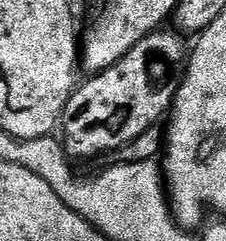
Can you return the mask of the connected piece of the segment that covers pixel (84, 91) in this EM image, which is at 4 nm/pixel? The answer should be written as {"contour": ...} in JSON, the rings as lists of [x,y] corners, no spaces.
{"contour":[[[161,29],[146,36],[141,43],[134,45],[130,53],[123,57],[110,69],[101,71],[88,77],[73,90],[71,97],[62,116],[62,142],[67,154],[73,160],[92,159],[95,155],[104,155],[107,151],[116,153],[121,147],[132,143],[141,137],[146,129],[161,122],[171,112],[172,102],[176,100],[176,94],[180,83],[184,80],[184,69],[190,58],[189,48],[184,48],[184,43],[179,39],[179,34],[171,35],[168,29]]]}

